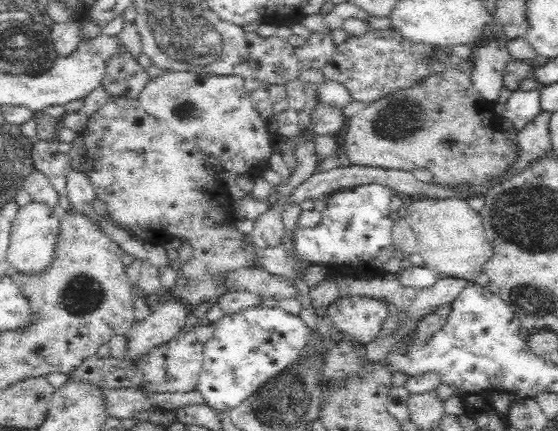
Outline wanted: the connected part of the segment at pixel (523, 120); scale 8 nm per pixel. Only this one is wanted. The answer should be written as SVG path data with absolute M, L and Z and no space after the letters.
M516 89L505 103L504 117L510 126L516 130L524 128L537 114L540 114L539 89L528 92Z

